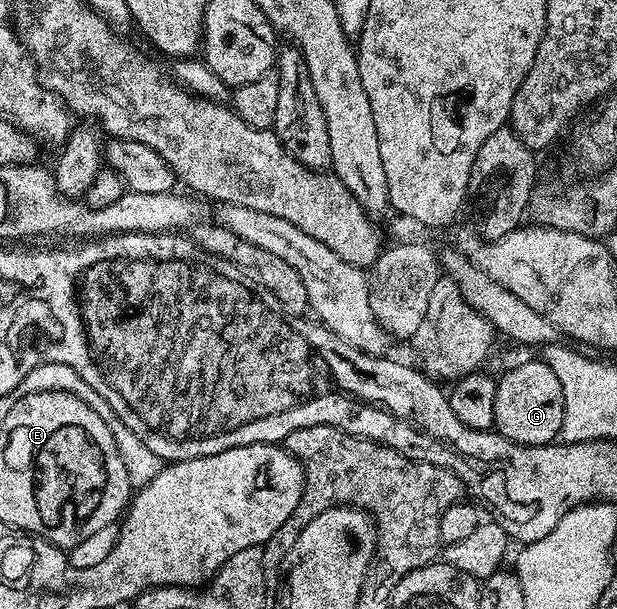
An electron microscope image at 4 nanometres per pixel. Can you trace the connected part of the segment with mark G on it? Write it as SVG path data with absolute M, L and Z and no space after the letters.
M543 361L520 363L517 367L510 368L504 376L499 376L494 397L494 421L496 422L495 430L502 437L523 447L544 447L560 434L563 408L562 385L559 384L558 377L554 377L554 371L548 367L547 363Z

